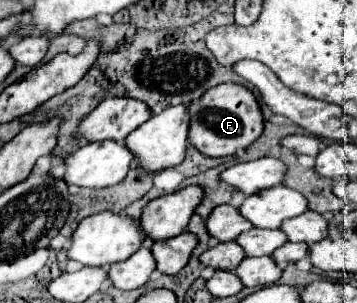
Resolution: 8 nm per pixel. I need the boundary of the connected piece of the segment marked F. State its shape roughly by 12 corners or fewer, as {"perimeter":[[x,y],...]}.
{"perimeter":[[218,84],[190,104],[190,142],[234,156],[264,132],[256,96]]}

